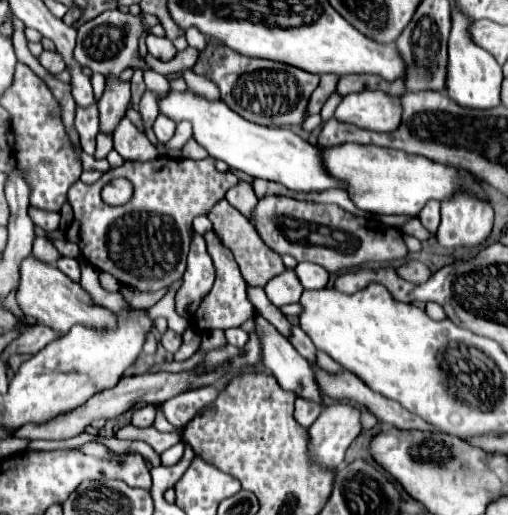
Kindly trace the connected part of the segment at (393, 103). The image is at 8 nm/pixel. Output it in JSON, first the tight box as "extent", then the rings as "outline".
{"extent":[335,91,401,133],"outline":[[[361,91],[343,97],[335,111],[335,119],[355,123],[369,131],[391,133],[401,123],[401,99],[383,91]]]}

